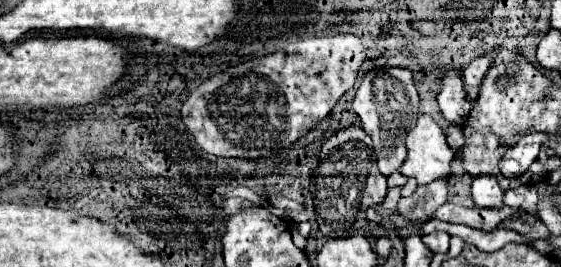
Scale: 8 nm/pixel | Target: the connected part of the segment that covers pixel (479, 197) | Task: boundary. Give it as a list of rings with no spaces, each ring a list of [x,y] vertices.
[[[493,176],[473,178],[471,194],[473,194],[477,208],[501,208],[503,206],[503,190]]]

